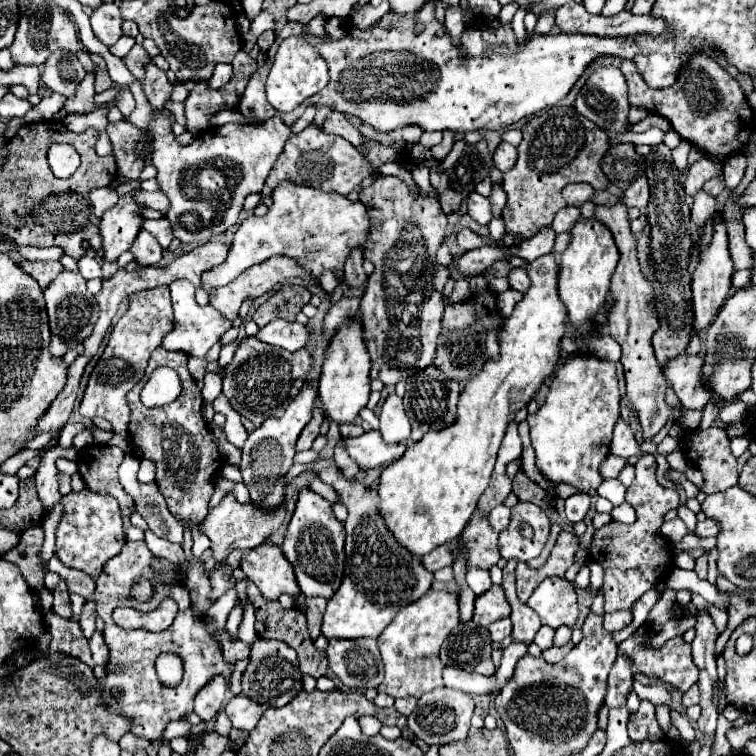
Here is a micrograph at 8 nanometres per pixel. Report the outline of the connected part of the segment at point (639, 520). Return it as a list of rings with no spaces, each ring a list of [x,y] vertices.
[[[652,454],[640,456],[638,462],[634,464],[634,468],[636,468],[636,478],[634,478],[634,484],[627,488],[625,499],[636,511],[636,522],[632,526],[624,526],[620,522],[612,522],[610,526],[604,526],[604,528],[596,530],[592,546],[590,546],[590,560],[602,564],[602,568],[604,568],[604,584],[602,584],[604,598],[606,598],[604,612],[632,610],[632,604],[644,592],[648,592],[654,586],[654,582],[664,580],[668,576],[668,570],[664,570],[664,568],[672,566],[672,548],[670,548],[670,542],[660,536],[660,526],[662,526],[662,516],[670,508],[676,508],[676,502],[678,502],[676,500],[676,490],[664,488],[664,486],[660,486],[656,482],[656,460],[654,460]]]

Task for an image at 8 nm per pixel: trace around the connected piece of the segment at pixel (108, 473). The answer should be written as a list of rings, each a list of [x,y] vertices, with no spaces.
[[[100,444],[82,448],[76,458],[78,472],[86,482],[86,488],[98,494],[108,494],[118,500],[126,540],[142,541],[145,538],[144,531],[134,527],[130,521],[130,514],[134,512],[134,500],[124,492],[116,474],[122,460],[124,452],[120,448]]]

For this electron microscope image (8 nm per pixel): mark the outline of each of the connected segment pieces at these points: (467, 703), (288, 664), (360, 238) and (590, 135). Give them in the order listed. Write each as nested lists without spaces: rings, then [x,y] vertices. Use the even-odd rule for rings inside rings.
[[[444,686],[444,688],[436,688],[436,690],[424,694],[418,700],[418,706],[408,716],[408,728],[416,734],[416,738],[424,740],[426,744],[442,746],[442,744],[450,744],[450,742],[458,742],[458,740],[468,738],[472,712],[474,712],[474,698],[472,696]]]
[[[258,638],[252,644],[250,664],[242,676],[242,694],[250,700],[256,700],[264,706],[286,706],[298,692],[302,690],[302,672],[298,668],[296,652],[288,648],[288,644],[280,644],[278,640],[264,640]]]
[[[280,182],[272,192],[272,200],[274,204],[268,208],[264,218],[246,218],[240,224],[224,264],[204,272],[202,286],[206,292],[232,282],[240,272],[272,256],[294,258],[300,268],[320,282],[324,270],[330,270],[334,276],[342,276],[344,264],[352,250],[366,250],[370,218],[362,202],[350,202],[338,192],[324,192],[320,188],[298,186],[294,182]]]
[[[560,106],[526,118],[522,134],[524,140],[518,146],[518,160],[502,174],[502,188],[508,196],[502,218],[506,222],[506,232],[532,238],[542,228],[552,226],[556,212],[566,208],[562,198],[564,186],[574,182],[588,182],[598,190],[608,186],[600,168],[604,156],[604,132],[572,106]]]

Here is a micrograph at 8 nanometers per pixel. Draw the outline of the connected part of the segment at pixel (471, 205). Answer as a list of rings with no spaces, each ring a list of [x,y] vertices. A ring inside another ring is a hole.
[[[470,194],[468,196],[468,214],[482,226],[486,226],[492,218],[490,214],[490,202],[488,198],[480,196],[480,194]]]

